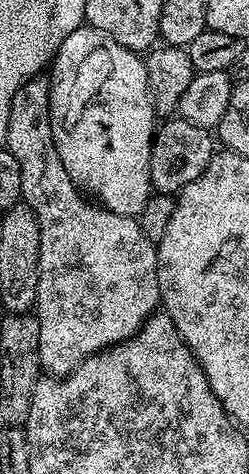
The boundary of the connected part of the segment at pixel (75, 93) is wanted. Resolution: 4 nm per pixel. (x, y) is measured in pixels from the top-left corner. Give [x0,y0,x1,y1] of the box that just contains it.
[48,27,156,218]

